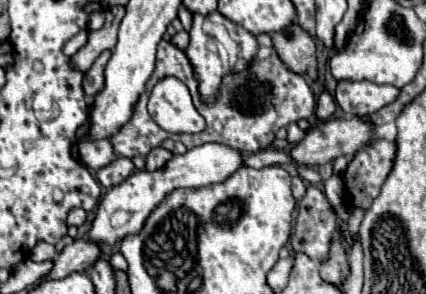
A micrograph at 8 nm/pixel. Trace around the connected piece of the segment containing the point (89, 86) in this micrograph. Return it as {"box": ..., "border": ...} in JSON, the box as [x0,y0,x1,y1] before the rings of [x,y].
{"box":[83,51,111,97],"border":[[[103,51],[95,63],[91,65],[91,69],[85,73],[85,79],[83,79],[83,91],[87,97],[95,97],[99,91],[103,91],[103,85],[105,85],[105,65],[111,57],[111,51]]]}

